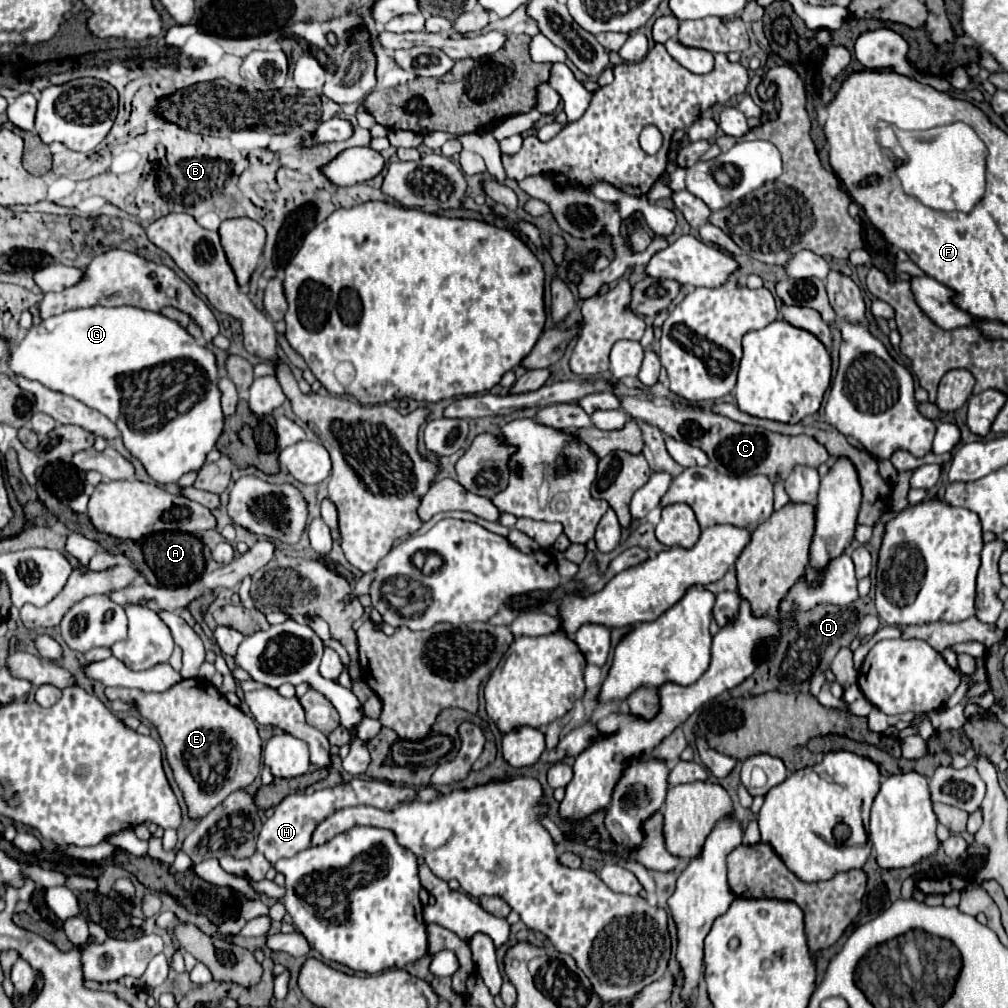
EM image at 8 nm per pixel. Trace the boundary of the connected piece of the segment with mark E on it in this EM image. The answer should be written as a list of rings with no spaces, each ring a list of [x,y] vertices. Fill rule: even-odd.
[[[183,679],[163,693],[107,687],[105,695],[111,701],[123,699],[139,705],[139,713],[157,727],[191,819],[209,815],[209,811],[223,803],[233,791],[251,785],[259,775],[261,737],[255,719],[229,705],[209,681]]]

